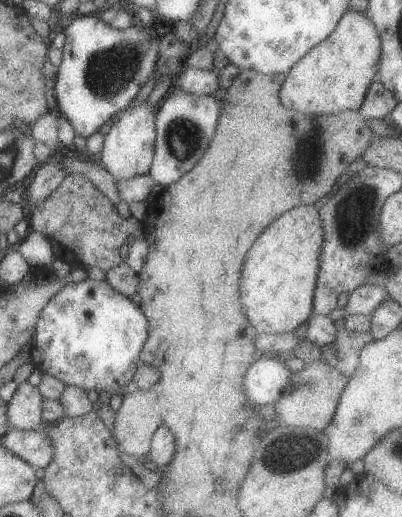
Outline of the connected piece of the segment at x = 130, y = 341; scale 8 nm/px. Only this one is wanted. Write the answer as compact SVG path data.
M88 279L84 282L66 284L62 288L62 292L55 296L55 299L52 300L50 304L44 309L43 315L40 316L39 324L37 327L37 333L35 336L35 341L32 344L32 360L36 367L38 367L43 374L51 374L63 380L68 386L81 386L87 391L96 390L100 392L108 392L110 395L120 394L125 397L127 394L130 394L132 389L135 387L135 380L138 371L140 370L140 365L142 364L142 355L144 350L146 350L146 344L150 340L152 330L152 322L148 318L148 314L144 312L144 309L139 304L136 304L134 300L131 300L130 297L120 290L116 290L110 281L95 281L93 279Z

